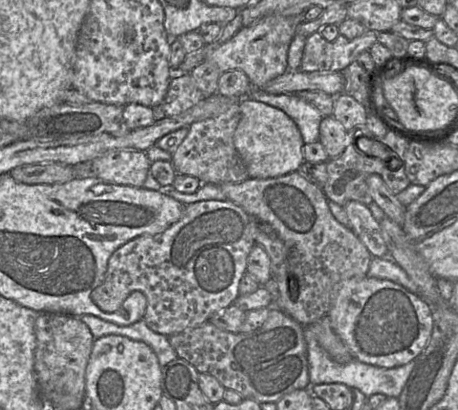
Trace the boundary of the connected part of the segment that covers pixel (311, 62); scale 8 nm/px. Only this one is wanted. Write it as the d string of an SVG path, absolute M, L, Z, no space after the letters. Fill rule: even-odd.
M372 30L353 39L339 34L333 41L324 39L319 31L314 32L306 37L300 69L305 72L341 72L375 42L377 33Z

